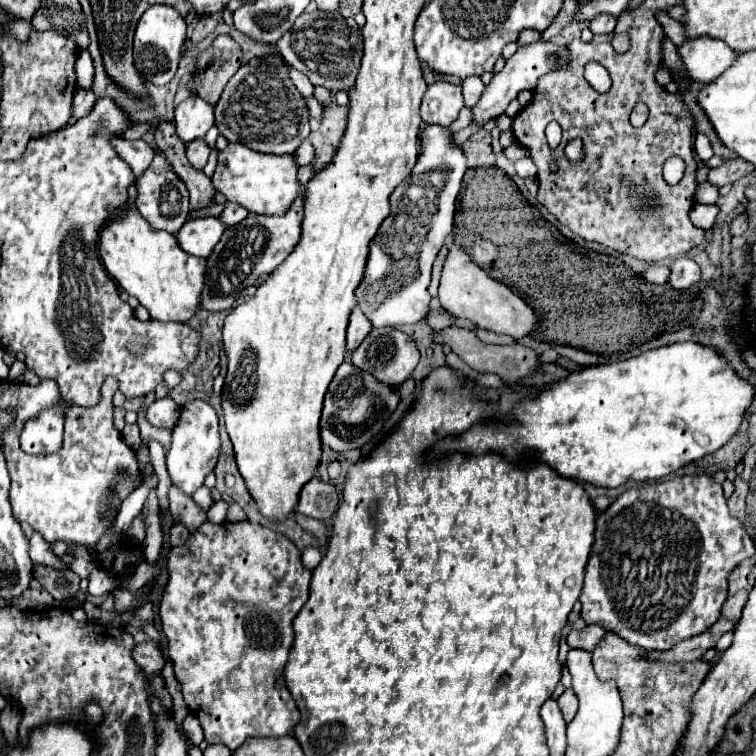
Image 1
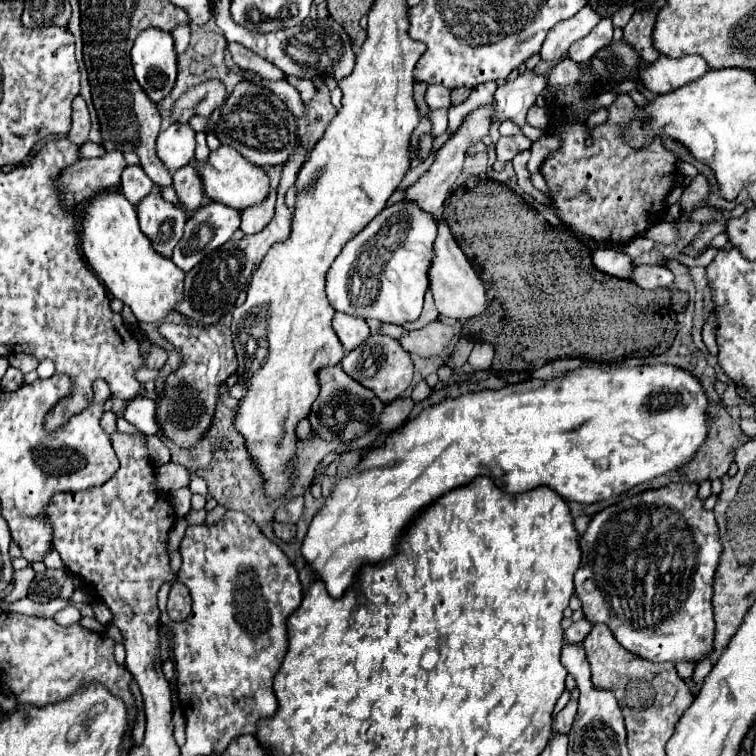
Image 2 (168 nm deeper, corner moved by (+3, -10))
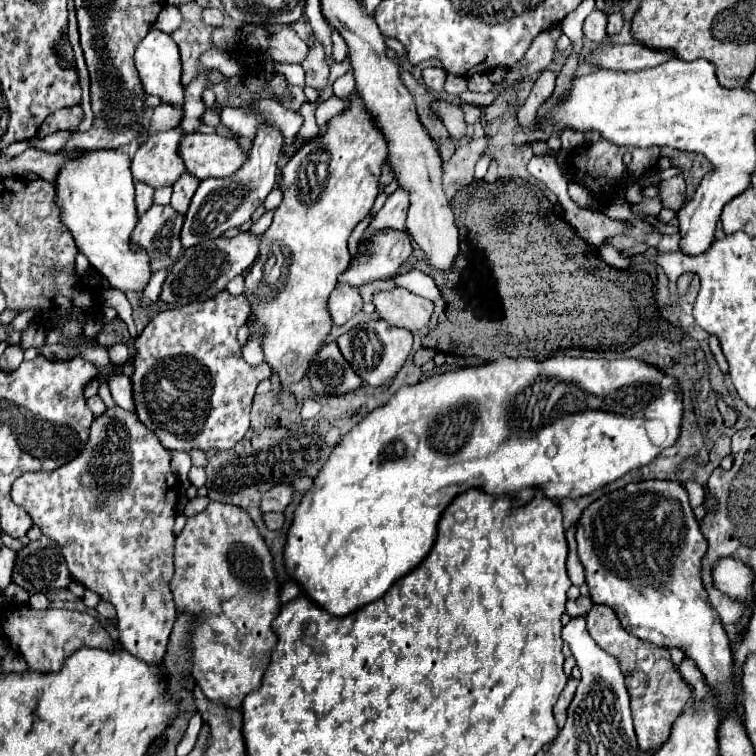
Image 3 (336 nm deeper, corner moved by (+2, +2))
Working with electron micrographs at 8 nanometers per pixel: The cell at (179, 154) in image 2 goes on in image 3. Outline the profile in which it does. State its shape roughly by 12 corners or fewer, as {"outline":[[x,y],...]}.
{"outline":[[180,128],[148,136],[134,154],[132,176],[152,188],[186,170]]}

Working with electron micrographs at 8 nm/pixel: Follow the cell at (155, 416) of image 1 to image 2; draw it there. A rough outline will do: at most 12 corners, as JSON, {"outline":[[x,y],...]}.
{"outline":[[129,400],[123,418],[147,436],[157,434],[155,402]]}

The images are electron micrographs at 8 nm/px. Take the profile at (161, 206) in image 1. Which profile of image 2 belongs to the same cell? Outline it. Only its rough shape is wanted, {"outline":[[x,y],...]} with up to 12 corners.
{"outline":[[155,186],[137,206],[141,232],[171,258],[185,212]]}

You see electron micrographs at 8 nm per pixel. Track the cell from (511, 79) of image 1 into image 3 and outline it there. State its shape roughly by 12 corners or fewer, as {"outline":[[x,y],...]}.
{"outline":[[392,192],[364,238],[384,228],[406,228],[410,192]]}

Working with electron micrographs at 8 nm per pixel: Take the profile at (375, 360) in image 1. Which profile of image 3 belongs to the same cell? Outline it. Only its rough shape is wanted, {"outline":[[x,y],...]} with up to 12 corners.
{"outline":[[370,320],[338,346],[370,386],[390,384],[412,350],[412,332]]}

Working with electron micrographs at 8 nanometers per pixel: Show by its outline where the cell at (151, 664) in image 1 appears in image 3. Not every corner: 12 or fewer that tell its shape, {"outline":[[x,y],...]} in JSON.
{"outline":[[108,408],[12,500],[164,662],[178,616],[170,452]]}

